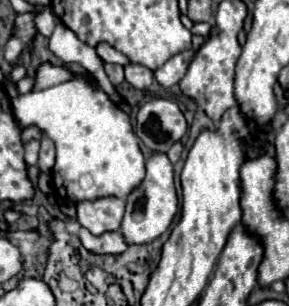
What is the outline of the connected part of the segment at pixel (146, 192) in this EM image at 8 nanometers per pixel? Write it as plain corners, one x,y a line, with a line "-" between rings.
152,153
146,161
146,177
142,179
140,187
136,187
126,197
126,215
120,225
120,233
124,235
126,243
150,243
160,237
172,223
178,211
178,195
174,187
174,167
166,153

